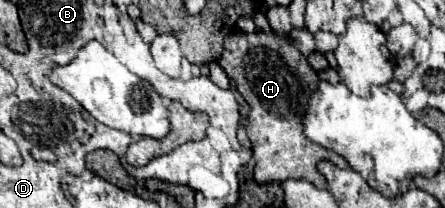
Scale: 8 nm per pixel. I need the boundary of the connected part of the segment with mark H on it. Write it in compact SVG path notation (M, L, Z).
M266 32L228 34L224 40L220 66L228 78L234 78L236 90L250 104L246 134L252 142L252 156L256 160L256 182L284 182L288 178L296 178L308 180L316 188L326 188L326 180L316 170L316 164L320 160L330 160L340 168L348 166L342 156L310 142L302 132L302 116L320 78L308 66L306 58L298 52L292 40Z

